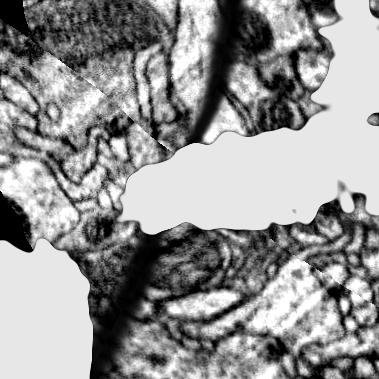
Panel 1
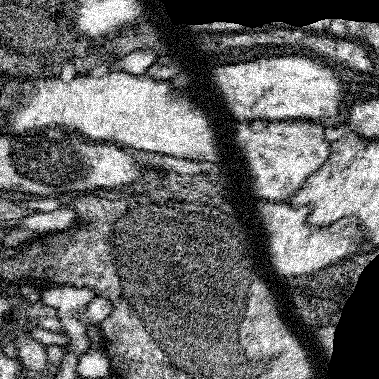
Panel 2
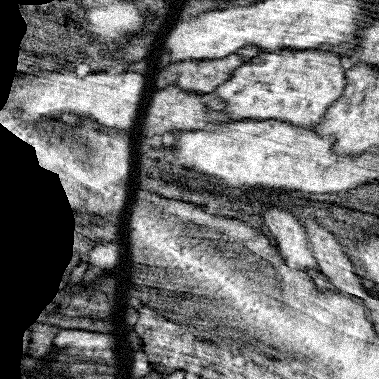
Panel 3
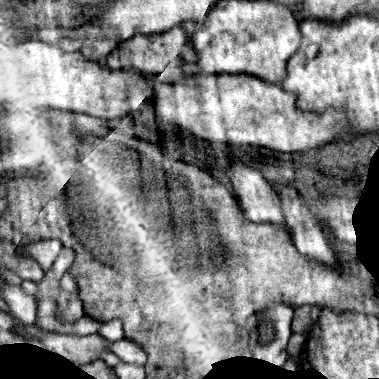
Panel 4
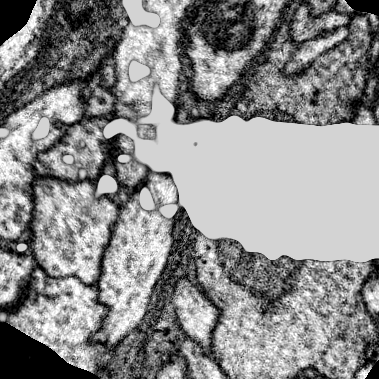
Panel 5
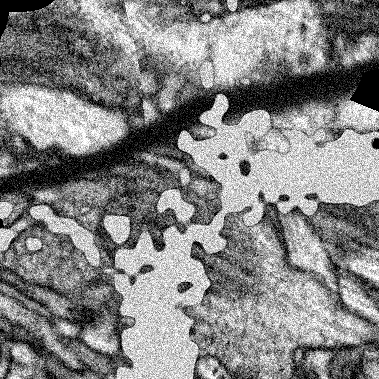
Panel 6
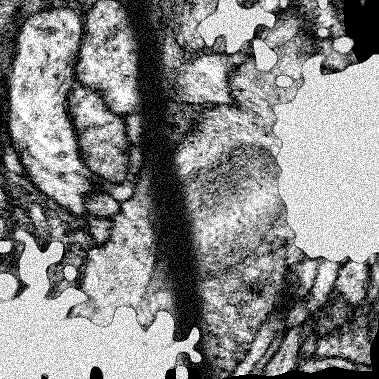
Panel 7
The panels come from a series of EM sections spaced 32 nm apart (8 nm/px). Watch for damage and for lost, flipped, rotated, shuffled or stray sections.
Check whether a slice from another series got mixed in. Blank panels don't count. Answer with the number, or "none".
1

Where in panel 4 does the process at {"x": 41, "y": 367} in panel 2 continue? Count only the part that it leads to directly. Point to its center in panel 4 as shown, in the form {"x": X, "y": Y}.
{"x": 24, "y": 307}

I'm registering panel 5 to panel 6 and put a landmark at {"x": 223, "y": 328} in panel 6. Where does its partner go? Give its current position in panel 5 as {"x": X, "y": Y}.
{"x": 332, "y": 287}

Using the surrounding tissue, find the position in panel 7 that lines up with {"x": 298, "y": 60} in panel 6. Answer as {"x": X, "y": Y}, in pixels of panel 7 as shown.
{"x": 69, "y": 40}

